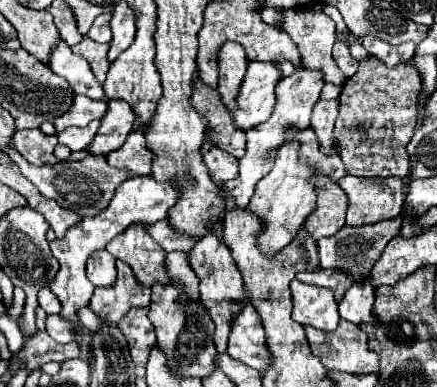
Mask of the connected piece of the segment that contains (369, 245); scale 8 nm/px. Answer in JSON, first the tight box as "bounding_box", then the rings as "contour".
{"bounding_box":[318,216,402,280],"contour":[[[396,216],[394,220],[382,220],[378,224],[364,224],[362,228],[350,228],[344,226],[330,238],[318,240],[318,254],[320,254],[320,268],[340,268],[350,270],[354,280],[366,280],[370,276],[370,268],[374,266],[374,260],[382,254],[382,248],[398,236],[402,230],[402,216]]]}

